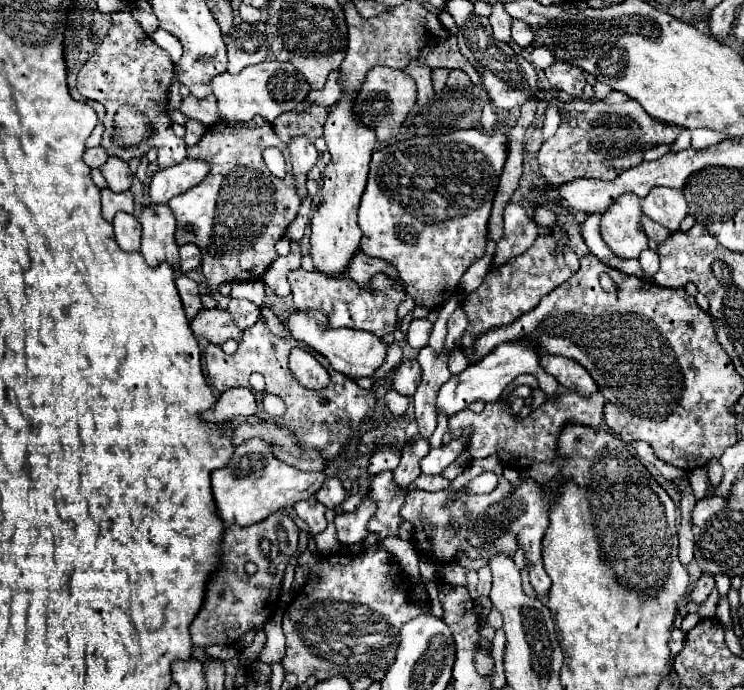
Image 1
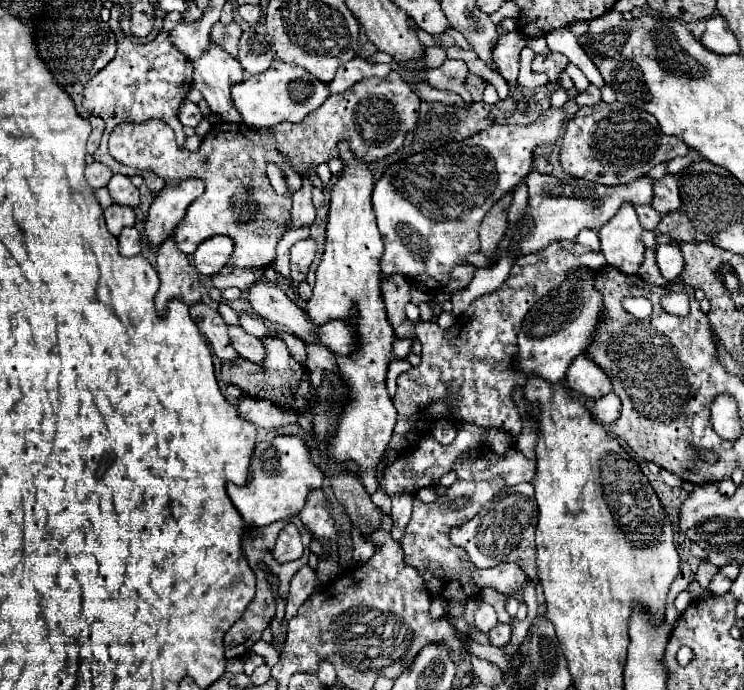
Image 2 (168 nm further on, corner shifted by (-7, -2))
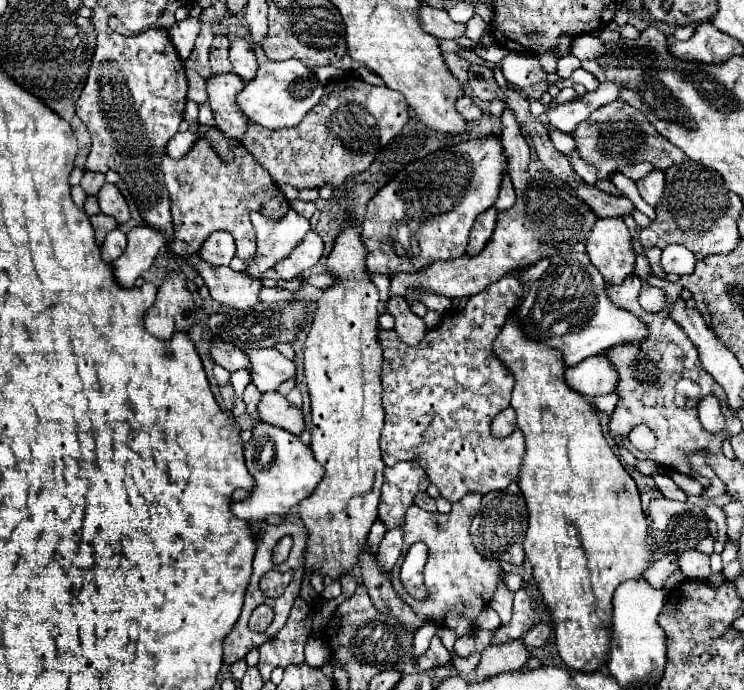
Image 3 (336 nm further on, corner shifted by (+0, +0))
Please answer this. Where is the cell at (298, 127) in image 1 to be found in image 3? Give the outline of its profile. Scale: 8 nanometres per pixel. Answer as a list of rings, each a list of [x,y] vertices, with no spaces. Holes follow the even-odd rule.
[[[359,78],[329,82],[321,102],[295,126],[265,130],[249,124],[241,144],[265,166],[275,184],[289,184],[297,190],[331,186],[337,190],[347,176],[363,172],[377,152],[407,124],[409,108],[405,98],[387,86],[371,86]]]

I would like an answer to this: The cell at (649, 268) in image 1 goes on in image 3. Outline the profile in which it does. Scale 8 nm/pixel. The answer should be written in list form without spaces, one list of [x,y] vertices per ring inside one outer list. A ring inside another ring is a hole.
[[[671,244],[663,250],[661,266],[667,274],[685,276],[685,274],[691,274],[695,270],[695,256],[685,246]]]

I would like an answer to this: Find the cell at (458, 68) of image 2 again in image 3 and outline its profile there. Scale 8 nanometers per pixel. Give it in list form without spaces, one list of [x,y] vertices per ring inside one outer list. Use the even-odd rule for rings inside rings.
[[[447,52],[447,54],[443,54],[443,56],[445,56],[445,62],[447,62],[451,74],[461,82],[461,86],[465,86],[465,82],[467,82],[467,72],[469,72],[469,68],[471,68],[471,62],[463,60],[463,58],[461,58],[459,54],[455,54],[455,52]]]

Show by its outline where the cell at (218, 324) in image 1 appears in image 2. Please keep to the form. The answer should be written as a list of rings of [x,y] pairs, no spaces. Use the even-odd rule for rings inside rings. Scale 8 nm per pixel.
[[[228,326],[230,330],[230,340],[232,340],[232,346],[234,346],[234,350],[240,354],[240,356],[244,356],[244,358],[248,358],[248,360],[252,360],[252,362],[260,362],[260,360],[264,360],[264,348],[262,348],[262,342],[258,340],[258,338],[254,338],[254,336],[250,336],[250,334],[246,334],[244,330],[242,330],[242,326]]]

